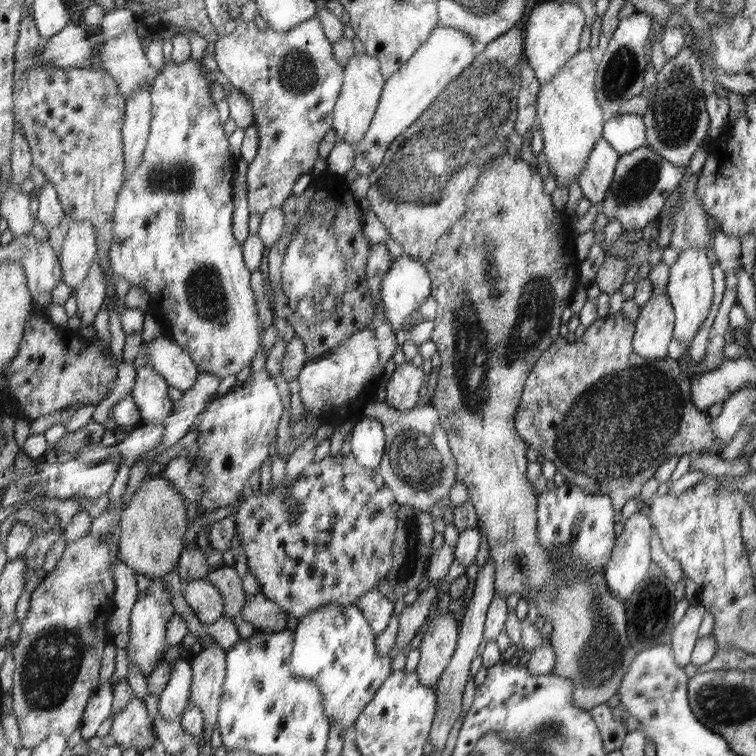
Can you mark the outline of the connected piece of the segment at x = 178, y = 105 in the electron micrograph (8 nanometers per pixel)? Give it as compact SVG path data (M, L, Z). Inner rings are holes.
M190 58L184 62L167 62L150 85L153 103L152 132L149 137L149 144L146 145L145 156L137 164L137 169L133 170L133 174L124 180L120 195L117 198L112 228L114 238L109 249L109 264L116 278L124 278L131 285L142 287L152 294L154 302L158 298L158 302L162 304L161 314L167 320L168 335L192 357L199 371L210 371L210 373L220 377L220 380L223 380L228 375L238 374L254 358L256 348L260 344L260 338L258 338L260 322L256 316L254 294L250 290L249 267L244 264L245 258L242 258L242 245L233 236L232 224L233 211L235 210L235 204L232 204L233 178L236 175L234 168L237 166L234 166L234 162L228 154L230 152L228 150L228 136L224 134L224 130L220 126L220 114L212 96L210 96L210 82L200 76L200 72L196 68L196 61L198 60Z

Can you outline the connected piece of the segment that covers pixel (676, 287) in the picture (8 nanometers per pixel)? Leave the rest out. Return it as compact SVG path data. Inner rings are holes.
M686 248L678 254L678 259L669 268L669 279L667 293L673 310L676 312L676 328L674 329L674 339L684 339L686 341L686 352L690 350L690 340L708 316L708 308L712 302L712 264L708 258L707 248Z

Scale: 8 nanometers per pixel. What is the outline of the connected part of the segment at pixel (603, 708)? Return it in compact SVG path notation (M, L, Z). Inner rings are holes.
M607 703L594 707L589 711L589 714L600 730L601 738L607 752L620 749L621 744L627 736L627 728L622 722L625 717L615 718L611 709Z

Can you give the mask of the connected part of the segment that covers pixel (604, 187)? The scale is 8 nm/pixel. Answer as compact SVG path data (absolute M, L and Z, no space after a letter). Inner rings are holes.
M605 138L598 140L590 153L589 164L577 178L582 194L592 205L601 207L614 179L614 171L620 155Z

